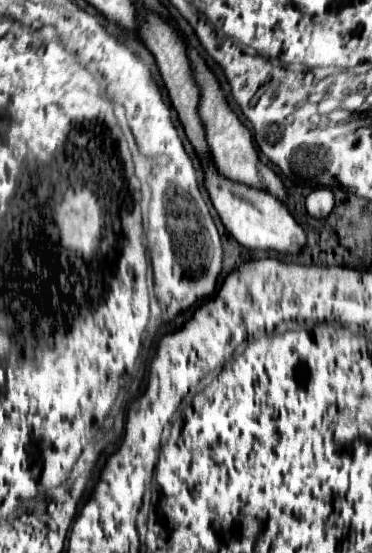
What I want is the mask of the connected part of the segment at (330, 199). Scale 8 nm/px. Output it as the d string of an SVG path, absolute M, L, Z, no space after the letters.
M316 189L306 197L306 209L312 217L324 219L334 207L334 195L330 189Z

